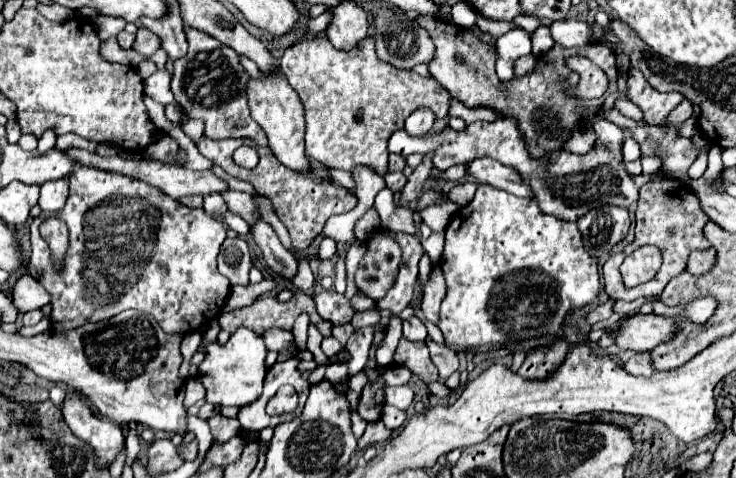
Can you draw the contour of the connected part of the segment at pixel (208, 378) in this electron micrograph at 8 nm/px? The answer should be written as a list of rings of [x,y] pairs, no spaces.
[[[237,328],[227,344],[209,342],[203,348],[205,360],[199,364],[199,380],[203,382],[207,390],[207,402],[219,404],[219,406],[245,406],[253,402],[255,398],[261,396],[263,390],[263,380],[267,374],[265,358],[267,358],[267,348],[263,344],[263,338],[255,334],[249,328]]]

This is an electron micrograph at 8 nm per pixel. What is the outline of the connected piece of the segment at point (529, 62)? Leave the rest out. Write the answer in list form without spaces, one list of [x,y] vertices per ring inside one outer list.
[[[527,54],[527,56],[519,58],[519,60],[515,62],[515,76],[523,76],[523,74],[529,72],[533,66],[535,66],[535,56],[533,56],[533,54]]]

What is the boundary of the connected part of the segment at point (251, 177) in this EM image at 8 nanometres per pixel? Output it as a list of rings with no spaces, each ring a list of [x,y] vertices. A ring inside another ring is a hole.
[[[201,136],[197,142],[195,142],[197,150],[213,160],[217,166],[221,166],[227,174],[235,176],[235,178],[241,178],[241,180],[249,180],[259,192],[263,192],[267,198],[271,198],[273,206],[275,206],[275,214],[279,216],[279,220],[287,226],[289,234],[291,234],[291,240],[293,240],[293,246],[297,250],[307,250],[315,238],[321,236],[323,232],[323,226],[327,222],[329,216],[333,214],[343,214],[343,212],[349,212],[353,210],[353,206],[357,204],[357,198],[347,192],[343,186],[339,186],[337,182],[333,184],[315,184],[307,174],[303,172],[295,172],[295,170],[289,170],[285,168],[269,148],[261,148],[257,146],[253,140],[249,138],[227,138],[227,140],[211,140],[211,138],[205,138]],[[241,144],[247,144],[247,146],[253,146],[257,152],[259,152],[259,164],[253,168],[253,170],[247,170],[247,168],[241,168],[233,162],[233,152],[235,148],[239,148]]]

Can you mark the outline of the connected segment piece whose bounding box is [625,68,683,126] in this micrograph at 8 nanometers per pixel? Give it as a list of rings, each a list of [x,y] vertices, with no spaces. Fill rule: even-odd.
[[[631,68],[627,72],[627,98],[637,104],[649,126],[665,126],[669,112],[683,100],[681,94],[661,94],[649,86],[649,82],[639,74],[639,70]]]

